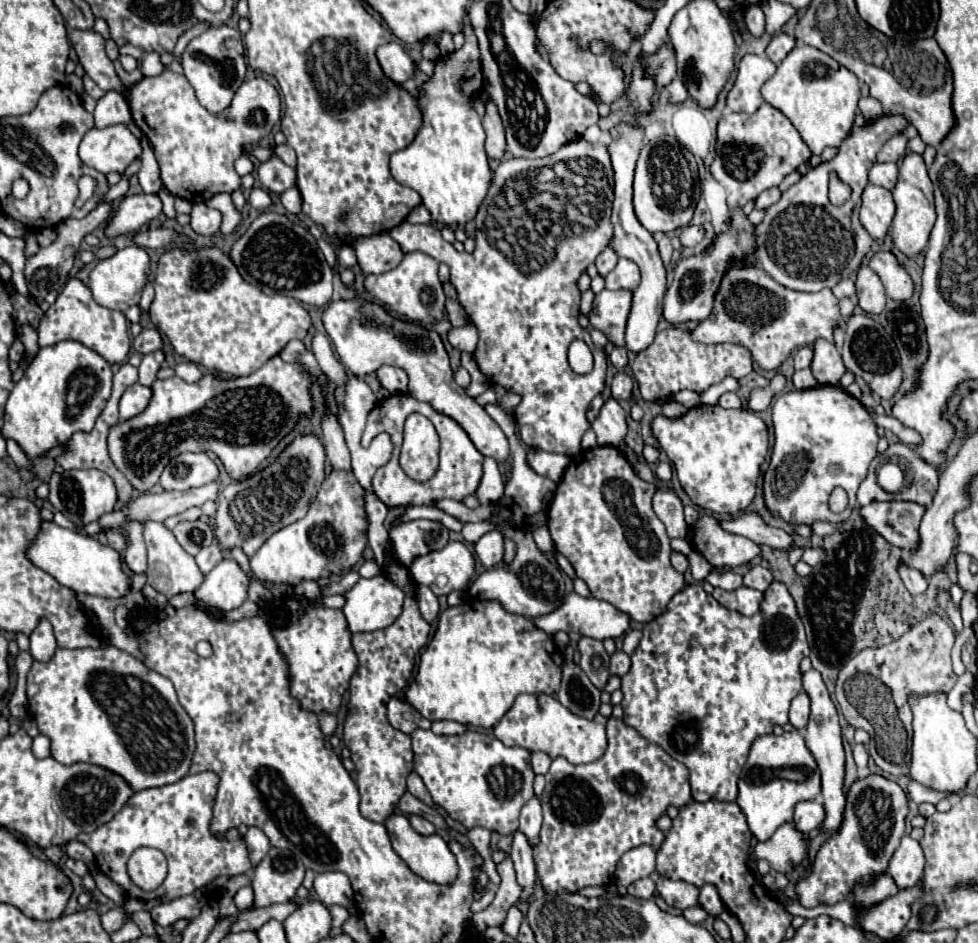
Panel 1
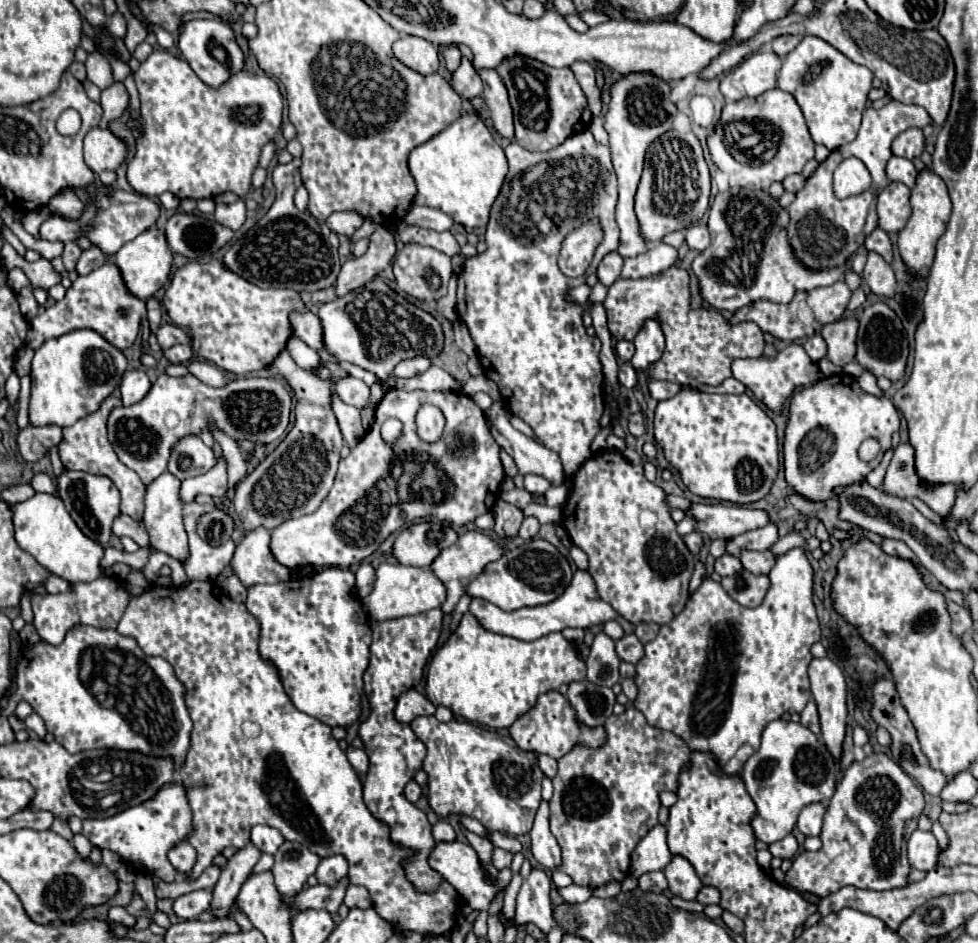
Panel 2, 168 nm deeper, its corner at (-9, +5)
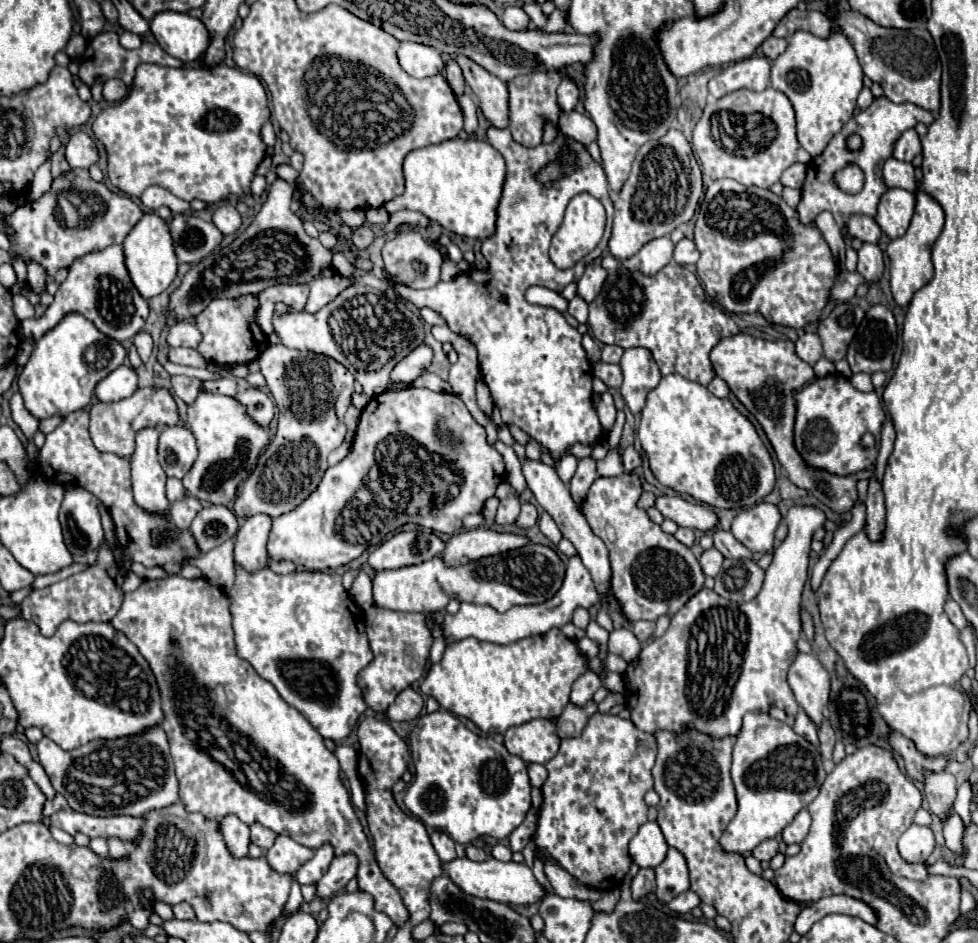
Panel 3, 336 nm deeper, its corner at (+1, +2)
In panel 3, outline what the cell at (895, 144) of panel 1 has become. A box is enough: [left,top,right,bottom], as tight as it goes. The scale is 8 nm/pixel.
[894,128,922,162]

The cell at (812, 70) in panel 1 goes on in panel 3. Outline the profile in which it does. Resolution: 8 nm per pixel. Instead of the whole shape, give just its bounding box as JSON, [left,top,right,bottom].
[772,32,862,156]

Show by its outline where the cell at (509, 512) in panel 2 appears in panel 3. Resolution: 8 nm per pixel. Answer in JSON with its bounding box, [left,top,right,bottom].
[496,492,520,524]

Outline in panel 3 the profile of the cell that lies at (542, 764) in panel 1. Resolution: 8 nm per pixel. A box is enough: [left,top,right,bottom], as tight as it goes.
[528,764,548,788]

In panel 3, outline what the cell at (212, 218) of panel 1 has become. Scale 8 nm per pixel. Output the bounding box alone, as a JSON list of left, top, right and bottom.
[214,204,242,234]

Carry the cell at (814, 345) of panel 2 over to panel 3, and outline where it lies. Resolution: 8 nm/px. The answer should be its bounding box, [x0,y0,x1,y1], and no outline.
[796,332,822,366]

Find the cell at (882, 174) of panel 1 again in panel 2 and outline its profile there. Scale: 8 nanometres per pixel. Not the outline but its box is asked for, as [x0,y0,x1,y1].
[886,155,916,187]

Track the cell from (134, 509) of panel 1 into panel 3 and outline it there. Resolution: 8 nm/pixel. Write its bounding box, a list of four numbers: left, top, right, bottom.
[182,390,268,506]

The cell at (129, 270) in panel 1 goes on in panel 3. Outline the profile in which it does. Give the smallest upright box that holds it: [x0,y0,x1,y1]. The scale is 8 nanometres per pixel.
[124,212,178,300]

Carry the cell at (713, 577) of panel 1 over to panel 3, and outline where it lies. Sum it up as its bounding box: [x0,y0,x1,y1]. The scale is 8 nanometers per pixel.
[700,548,724,576]

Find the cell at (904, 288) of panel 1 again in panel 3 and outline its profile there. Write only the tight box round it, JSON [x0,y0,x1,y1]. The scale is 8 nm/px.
[848,214,882,244]

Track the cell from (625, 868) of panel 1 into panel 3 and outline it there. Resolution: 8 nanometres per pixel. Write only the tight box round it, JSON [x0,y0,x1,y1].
[630,822,668,868]

